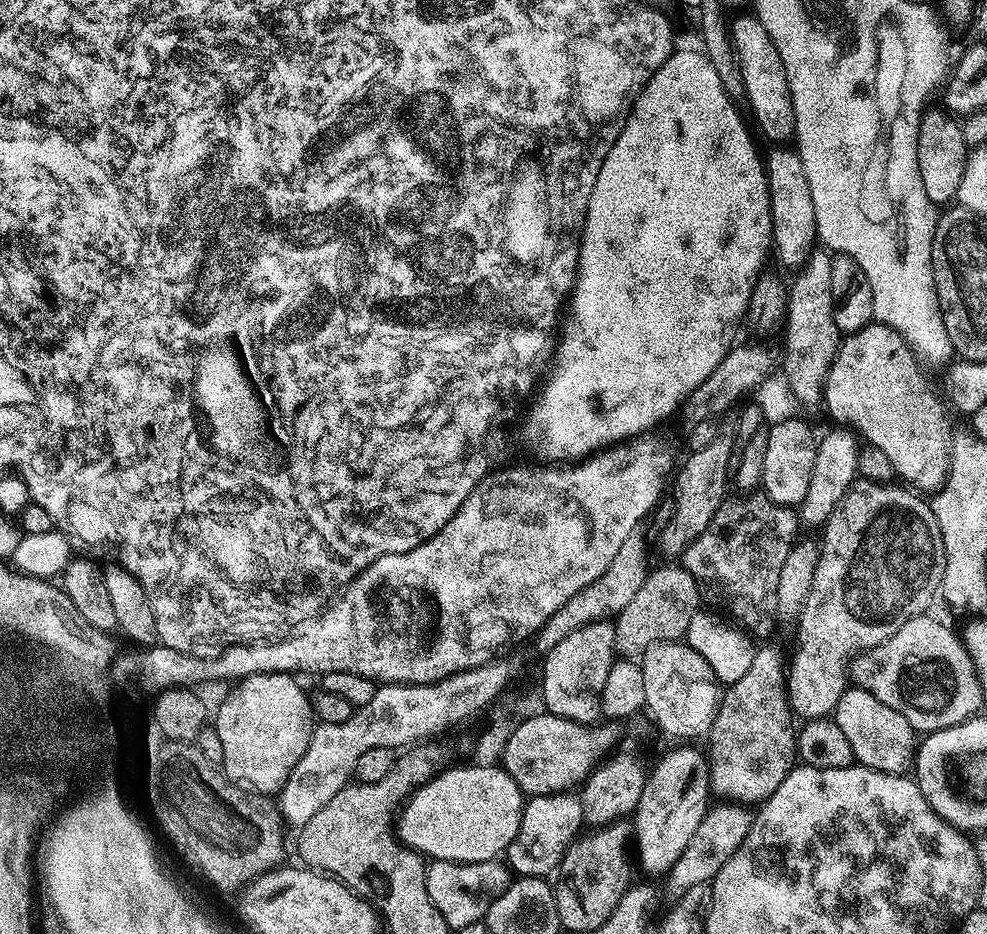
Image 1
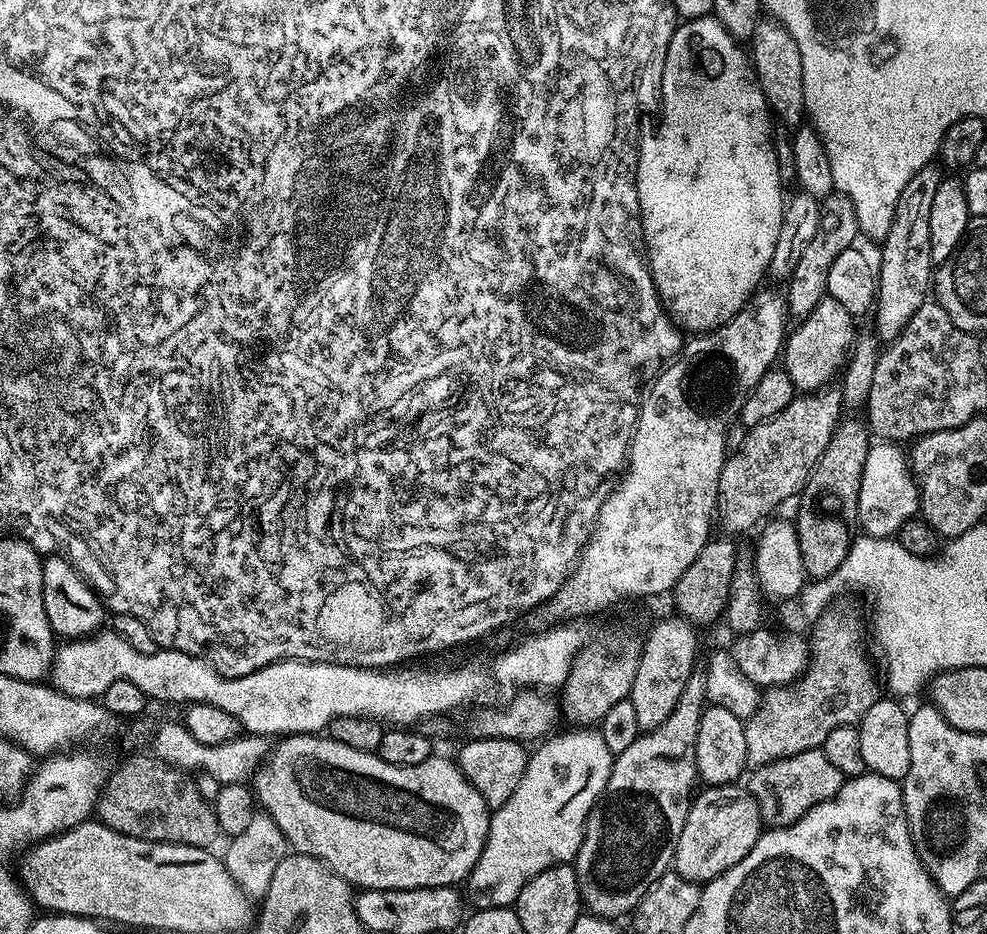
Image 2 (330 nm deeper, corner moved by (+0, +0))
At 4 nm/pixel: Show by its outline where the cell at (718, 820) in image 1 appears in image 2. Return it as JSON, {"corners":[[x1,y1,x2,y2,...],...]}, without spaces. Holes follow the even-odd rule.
{"corners":[[823,747,811,748,802,754,778,758,769,764,761,764,751,769,746,787,756,799,760,819,769,829,785,828,798,818,802,818,818,802,826,802,838,794,845,777,826,758]]}

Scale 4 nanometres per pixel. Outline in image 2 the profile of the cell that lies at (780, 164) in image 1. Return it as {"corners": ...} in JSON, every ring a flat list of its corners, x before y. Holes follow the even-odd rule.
{"corners":[[764,22,751,37,750,63,756,73,762,94,766,98,771,115,776,116,789,130,805,123,804,87,802,86,802,54,798,54,798,42,775,22]]}

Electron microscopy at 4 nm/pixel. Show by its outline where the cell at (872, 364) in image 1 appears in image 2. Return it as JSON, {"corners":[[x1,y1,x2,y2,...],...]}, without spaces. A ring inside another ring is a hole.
{"corners":[[826,295,810,315,787,333,782,349,782,367,790,374,797,393,811,394,833,383,845,369,853,355,852,343,856,340,857,321,833,296],[852,352,852,353,851,353],[784,360,784,361,783,361],[834,379,834,380,832,380]]}

